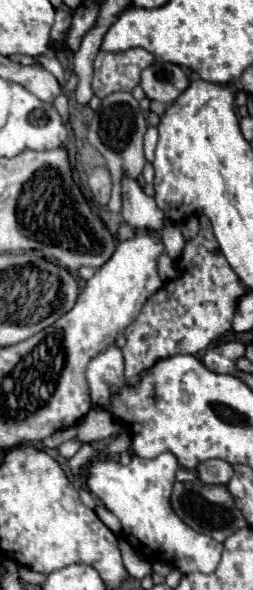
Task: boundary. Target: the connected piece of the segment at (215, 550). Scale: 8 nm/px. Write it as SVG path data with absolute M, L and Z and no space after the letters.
M163 452L153 460L133 456L129 464L113 460L93 460L87 468L89 490L121 520L125 540L147 560L147 562L169 562L177 566L181 574L203 572L211 574L223 552L223 544L195 532L191 526L183 524L171 508L171 490L175 484L175 472L179 464L171 452Z

